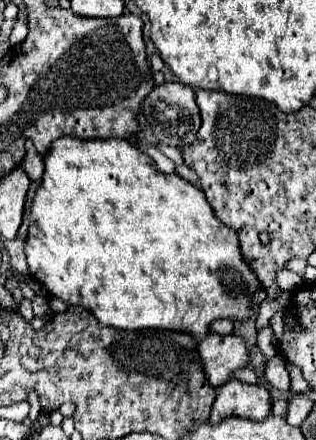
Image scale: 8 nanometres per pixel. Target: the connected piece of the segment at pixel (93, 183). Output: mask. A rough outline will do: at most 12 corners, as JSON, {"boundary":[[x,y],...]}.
{"boundary":[[127,139],[43,157],[29,275],[101,325],[247,319],[201,189]]}

